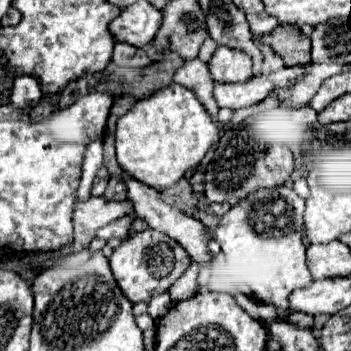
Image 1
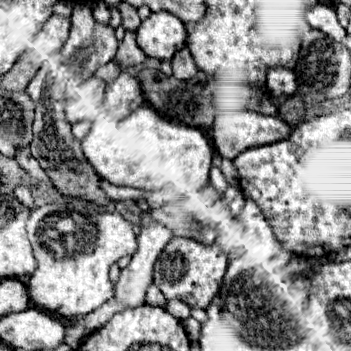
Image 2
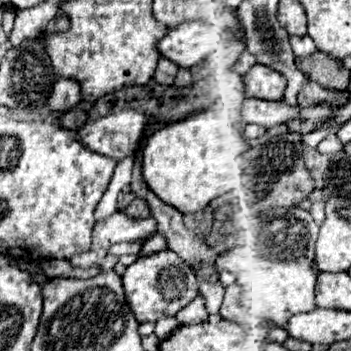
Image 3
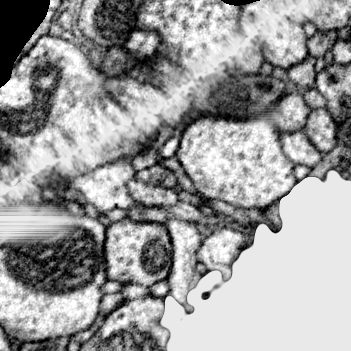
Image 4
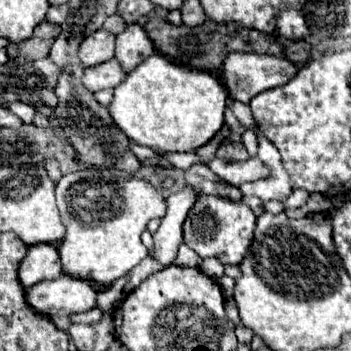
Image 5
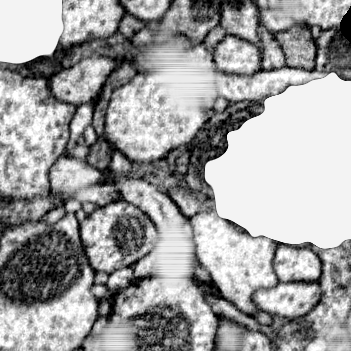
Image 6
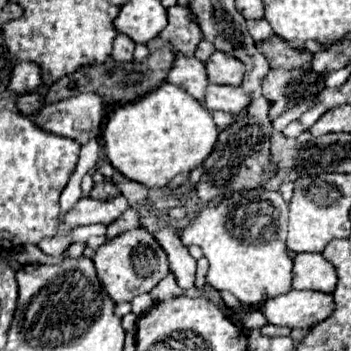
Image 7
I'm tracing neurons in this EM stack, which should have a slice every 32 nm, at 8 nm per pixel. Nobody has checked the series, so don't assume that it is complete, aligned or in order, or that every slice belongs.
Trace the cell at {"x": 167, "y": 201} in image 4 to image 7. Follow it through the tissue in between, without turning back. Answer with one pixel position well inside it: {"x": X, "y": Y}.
{"x": 87, "y": 211}

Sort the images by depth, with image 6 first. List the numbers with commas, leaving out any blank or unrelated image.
6, 1, 3, 7, 5, 2, 4

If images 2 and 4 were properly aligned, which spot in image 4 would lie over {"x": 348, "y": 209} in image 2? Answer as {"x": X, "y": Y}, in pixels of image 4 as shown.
{"x": 24, "y": 131}

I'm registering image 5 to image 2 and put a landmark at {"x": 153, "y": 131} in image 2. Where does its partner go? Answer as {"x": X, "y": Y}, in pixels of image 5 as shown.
{"x": 166, "y": 78}

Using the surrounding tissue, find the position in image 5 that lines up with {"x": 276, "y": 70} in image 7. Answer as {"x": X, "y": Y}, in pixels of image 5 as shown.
{"x": 45, "y": 58}

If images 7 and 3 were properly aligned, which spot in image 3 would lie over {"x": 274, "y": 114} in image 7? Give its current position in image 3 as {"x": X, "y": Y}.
{"x": 310, "y": 131}

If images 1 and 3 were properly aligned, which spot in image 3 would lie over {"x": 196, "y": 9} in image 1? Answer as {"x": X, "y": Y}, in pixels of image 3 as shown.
{"x": 239, "y": 23}

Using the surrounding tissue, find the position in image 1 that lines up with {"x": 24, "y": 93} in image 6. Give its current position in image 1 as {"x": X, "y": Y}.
{"x": 30, "y": 141}

